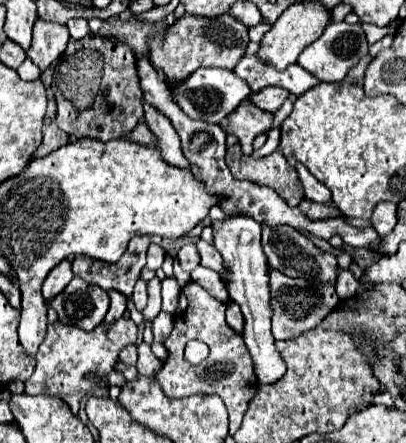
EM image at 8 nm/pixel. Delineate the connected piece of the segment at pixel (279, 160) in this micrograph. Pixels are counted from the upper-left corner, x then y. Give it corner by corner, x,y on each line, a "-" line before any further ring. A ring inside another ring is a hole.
235,143
233,147
227,149
227,167
237,179
247,179
257,185
267,185
275,191
283,189
279,195
289,205
297,205
297,201
305,197
295,167
291,167
279,151
263,159
253,159
241,151
239,143

